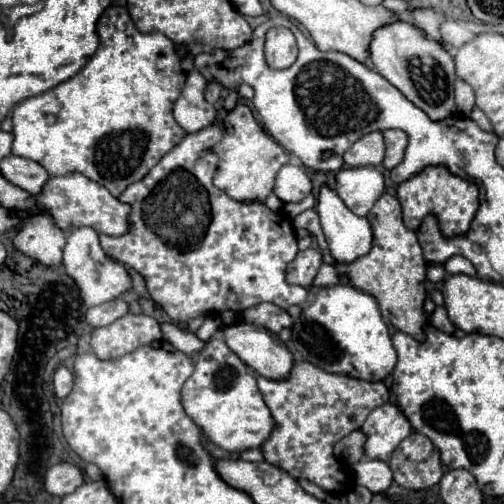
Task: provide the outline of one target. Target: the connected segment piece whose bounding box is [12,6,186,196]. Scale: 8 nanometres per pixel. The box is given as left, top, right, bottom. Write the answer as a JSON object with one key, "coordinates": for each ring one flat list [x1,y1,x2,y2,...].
{"coordinates":[[124,6,106,8,96,30,100,46,76,76,14,106,12,154,38,162,46,168,46,172,50,172,50,176,80,172,106,186,114,196,120,196,130,184,142,180,152,166,156,166,156,162,160,162,160,158,184,138,186,132,172,118,172,106,184,88,186,74,180,68,174,42,162,32,142,34]]}

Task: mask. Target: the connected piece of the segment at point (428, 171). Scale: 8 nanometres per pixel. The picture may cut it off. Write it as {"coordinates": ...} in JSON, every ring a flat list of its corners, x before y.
{"coordinates":[[426,166,420,170,420,174,414,174,408,178,408,182,402,182,398,186,398,200,402,204,402,218,404,226,410,230,416,230,420,222,432,214,438,220,441,233,446,237,460,236,470,230,470,222,478,210,478,186,474,182,468,182,464,178,453,175,446,166]]}

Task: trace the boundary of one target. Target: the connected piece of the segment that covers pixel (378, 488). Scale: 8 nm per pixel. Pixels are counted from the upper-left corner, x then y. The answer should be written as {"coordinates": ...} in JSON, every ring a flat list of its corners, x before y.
{"coordinates":[[360,460,358,464,350,466,350,472,354,482,366,486,372,494,386,492,392,484,392,470,380,460]]}

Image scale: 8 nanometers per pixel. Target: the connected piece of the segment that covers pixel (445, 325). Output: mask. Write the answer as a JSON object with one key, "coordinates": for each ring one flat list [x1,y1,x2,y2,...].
{"coordinates":[[436,308,432,312,432,326,436,326,438,330,442,330,446,334,452,334,454,332,454,324,450,322,450,318,448,318,448,314,446,314,444,308]]}

